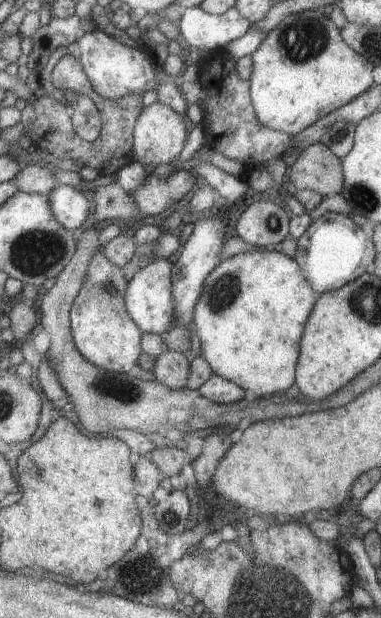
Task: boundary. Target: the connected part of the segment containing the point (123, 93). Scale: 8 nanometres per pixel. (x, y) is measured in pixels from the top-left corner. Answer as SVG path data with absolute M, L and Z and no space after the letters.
M97 29L96 31L87 33L83 38L77 40L73 44L70 44L66 47L58 48L49 59L45 70L40 74L40 79L42 80L42 86L45 94L48 96L55 96L57 94L56 88L54 86L54 82L51 82L51 74L53 74L54 68L57 66L57 63L60 62L61 59L64 58L65 55L73 55L76 56L84 65L85 72L89 75L91 84L93 88L105 98L119 100L120 98L129 96L130 94L143 94L147 92L147 90L155 90L159 96L163 96L163 104L172 108L175 112L180 113L181 116L186 116L186 108L188 103L185 102L185 99L181 96L178 81L179 79L175 77L169 77L167 74L167 78L169 82L161 83L157 82L157 78L155 78L155 74L153 74L153 66L151 66L151 62L147 60L147 55L151 58L151 52L147 50L147 48L143 48L143 46L129 47L125 46L125 44L121 44L117 37L107 34L107 32L103 32L103 30Z

